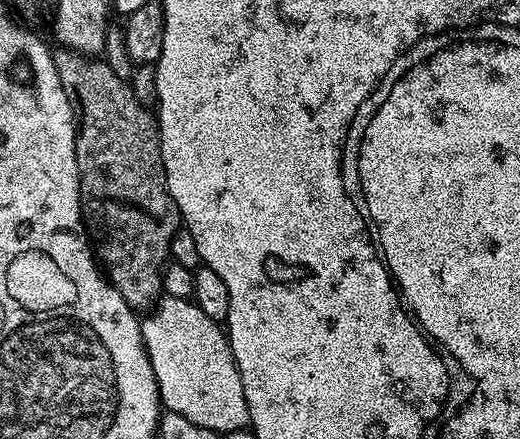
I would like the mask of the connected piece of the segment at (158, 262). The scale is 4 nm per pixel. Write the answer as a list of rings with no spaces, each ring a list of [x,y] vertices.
[[[68,51],[58,52],[55,57],[57,63],[57,74],[61,80],[63,91],[67,91],[67,99],[73,104],[74,110],[79,111],[77,121],[77,138],[75,139],[75,155],[79,167],[79,187],[81,188],[81,215],[86,230],[91,238],[91,244],[95,250],[95,256],[102,266],[107,270],[107,276],[117,290],[119,295],[128,305],[140,307],[150,305],[162,296],[162,272],[166,263],[170,260],[169,240],[175,235],[175,231],[182,228],[181,211],[173,201],[173,195],[165,186],[165,168],[163,167],[163,153],[161,152],[161,130],[158,126],[156,116],[148,108],[142,106],[133,94],[130,82],[124,77],[115,75],[111,67],[101,59],[86,59],[78,53]]]

